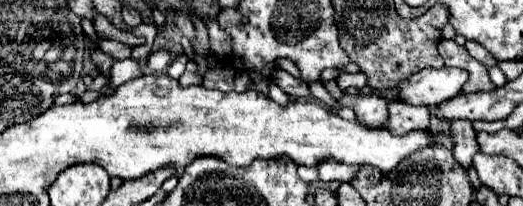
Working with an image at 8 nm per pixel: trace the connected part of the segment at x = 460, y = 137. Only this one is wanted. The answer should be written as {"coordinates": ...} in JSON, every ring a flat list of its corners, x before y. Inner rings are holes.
{"coordinates":[[454,119,450,131,452,131,452,137,454,137,454,157,456,157,456,161,462,167,470,167,472,157,478,153,478,145,474,141,472,121]]}

